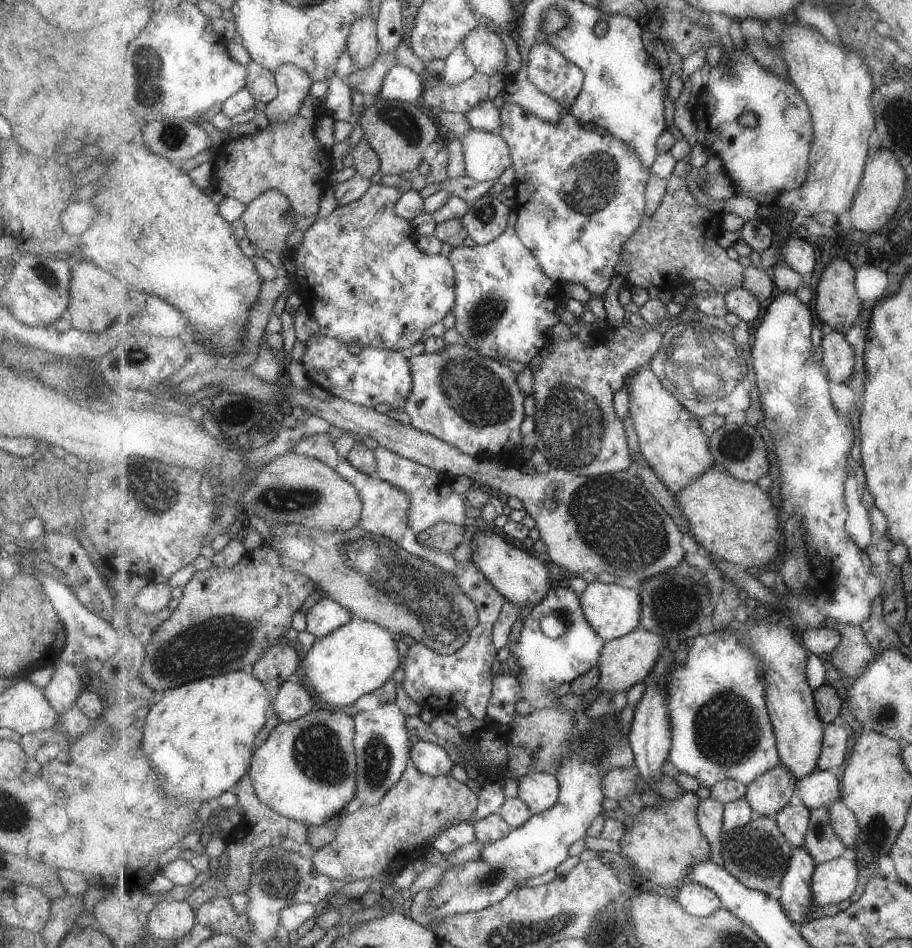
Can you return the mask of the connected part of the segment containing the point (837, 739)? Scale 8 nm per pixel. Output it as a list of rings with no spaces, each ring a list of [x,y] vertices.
[[[831,723],[824,734],[822,755],[819,757],[818,768],[823,771],[835,771],[847,760],[849,752],[849,732],[839,724]]]

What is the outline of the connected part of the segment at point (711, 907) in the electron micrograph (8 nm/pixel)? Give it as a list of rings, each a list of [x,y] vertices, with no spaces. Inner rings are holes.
[[[687,880],[679,888],[677,900],[687,912],[698,917],[706,917],[723,908],[718,893],[702,884]]]

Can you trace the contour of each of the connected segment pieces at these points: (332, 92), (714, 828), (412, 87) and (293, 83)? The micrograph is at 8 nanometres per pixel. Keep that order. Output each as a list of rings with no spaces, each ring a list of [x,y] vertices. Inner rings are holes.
[[[337,74],[327,78],[327,97],[323,101],[323,105],[334,121],[352,123],[350,101],[353,92],[345,83],[346,79]]]
[[[709,797],[701,801],[698,810],[698,823],[702,828],[707,840],[710,840],[712,848],[712,859],[724,864],[722,853],[722,840],[724,838],[724,808],[722,802],[716,801],[713,797]]]
[[[395,65],[384,80],[380,100],[415,102],[423,94],[425,85],[421,75],[404,65]]]
[[[295,65],[280,66],[275,74],[278,95],[266,105],[266,117],[270,124],[288,123],[304,105],[311,78],[308,72]]]

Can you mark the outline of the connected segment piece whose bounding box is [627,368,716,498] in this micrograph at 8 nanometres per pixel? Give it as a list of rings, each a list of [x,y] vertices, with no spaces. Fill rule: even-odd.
[[[648,368],[639,370],[631,376],[627,384],[627,392],[629,393],[629,413],[633,428],[639,438],[642,457],[655,472],[657,478],[662,481],[669,494],[675,498],[684,488],[687,488],[716,464],[716,458],[710,448],[711,436],[705,432],[700,424],[700,419],[695,417],[688,408],[685,408],[674,396],[674,393],[661,384],[659,378],[653,375]]]

